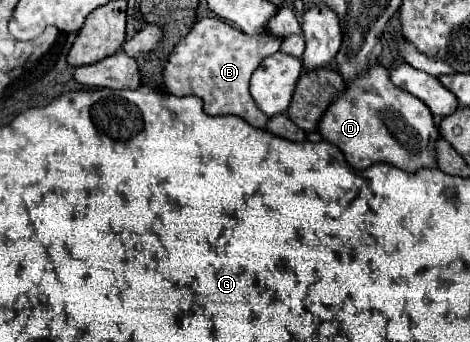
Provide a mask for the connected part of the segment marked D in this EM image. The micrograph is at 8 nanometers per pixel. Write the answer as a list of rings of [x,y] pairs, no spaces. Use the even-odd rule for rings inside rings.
[[[384,66],[362,72],[358,80],[348,84],[344,96],[338,96],[322,116],[320,134],[326,142],[336,144],[344,152],[346,162],[356,170],[366,170],[374,164],[390,164],[406,172],[436,166],[436,142],[440,132],[432,112],[422,100],[396,88]]]

